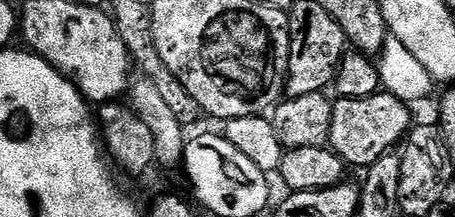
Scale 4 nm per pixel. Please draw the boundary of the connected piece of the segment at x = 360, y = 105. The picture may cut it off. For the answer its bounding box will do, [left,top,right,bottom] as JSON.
[329,91,413,169]

